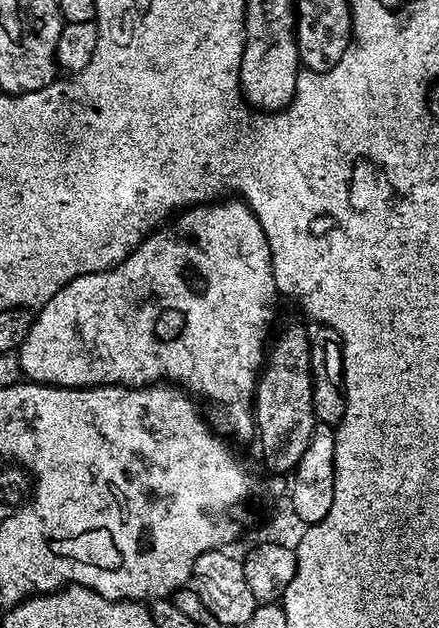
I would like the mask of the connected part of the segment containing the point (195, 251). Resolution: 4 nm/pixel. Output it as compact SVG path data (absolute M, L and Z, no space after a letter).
M224 199L219 203L194 205L173 216L170 223L149 233L144 242L113 269L74 279L66 283L66 287L62 287L62 291L58 291L54 299L41 305L25 341L19 347L20 366L29 382L37 385L65 385L68 389L85 389L91 385L147 387L157 383L171 383L201 402L208 401L208 421L213 417L248 417L248 412L253 410L253 402L256 400L256 382L260 379L260 371L266 360L268 328L271 327L272 316L276 313L275 307L272 306L276 297L278 298L278 290L272 270L270 243L262 231L262 223L258 223L247 202L241 199Z

